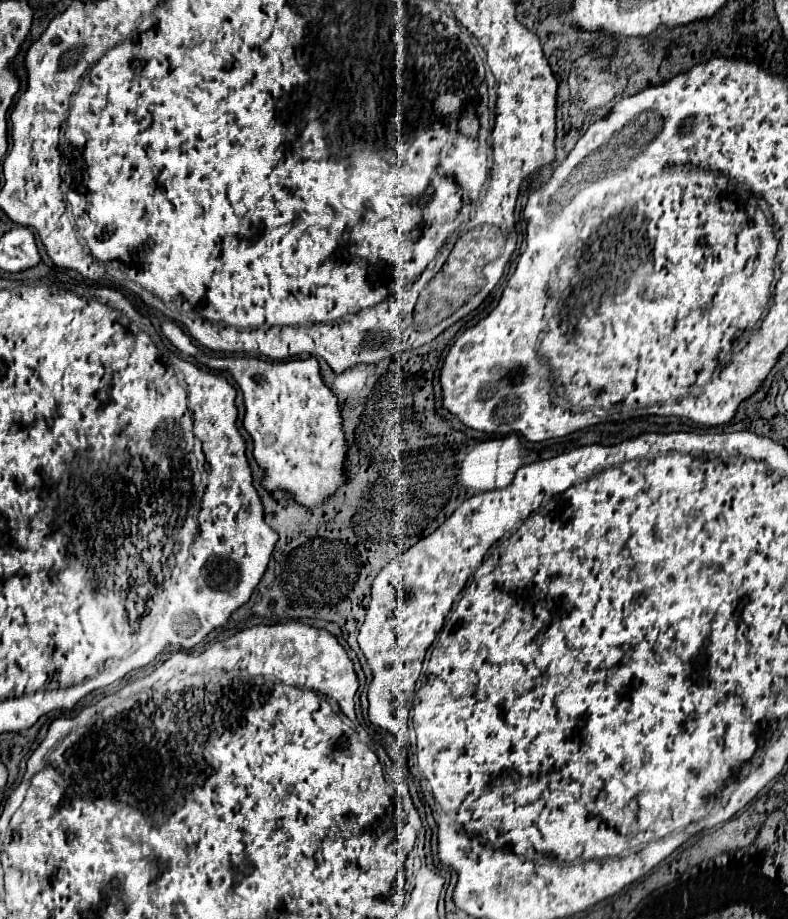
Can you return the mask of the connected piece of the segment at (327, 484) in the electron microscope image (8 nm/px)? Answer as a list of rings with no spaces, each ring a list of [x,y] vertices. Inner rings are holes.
[[[164,321],[162,333],[180,353],[194,357],[208,369],[228,371],[240,385],[246,403],[244,429],[252,435],[254,457],[266,471],[266,489],[288,489],[300,505],[314,507],[324,503],[336,487],[346,481],[342,463],[348,445],[342,431],[338,401],[322,383],[320,367],[314,357],[284,363],[256,357],[210,357],[198,349],[174,321]]]

